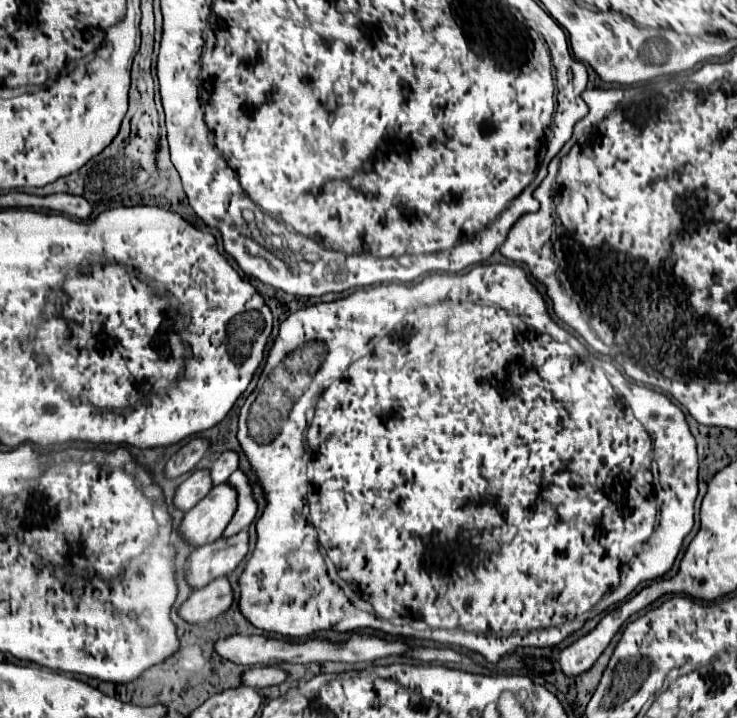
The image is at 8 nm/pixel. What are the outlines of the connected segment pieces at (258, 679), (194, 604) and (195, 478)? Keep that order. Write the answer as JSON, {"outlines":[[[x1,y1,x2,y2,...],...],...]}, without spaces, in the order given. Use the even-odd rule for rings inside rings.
{"outlines":[[[257,666,257,668,249,668,241,674,241,682,245,686,251,688,267,688,267,686,275,686,287,680,287,674,279,668,271,668,271,666]],[[217,578,211,584,195,590,177,610,187,624,205,624,223,614,233,602,233,588,227,578]],[[207,468,195,470,177,490,173,496,173,506,181,512,191,510,207,492,211,490,211,480,207,480]]]}

